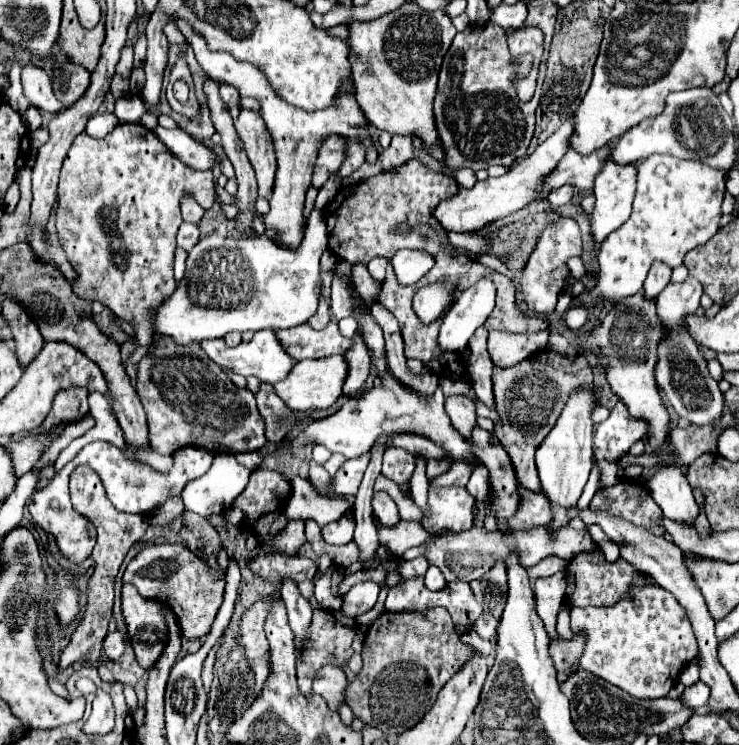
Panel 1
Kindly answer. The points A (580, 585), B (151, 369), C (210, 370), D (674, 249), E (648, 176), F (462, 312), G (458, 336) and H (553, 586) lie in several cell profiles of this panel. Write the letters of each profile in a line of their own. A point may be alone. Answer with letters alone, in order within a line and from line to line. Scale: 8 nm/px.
A
B C
D E
F G
H

